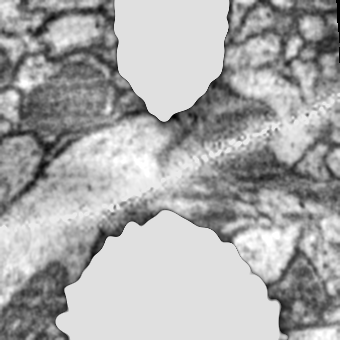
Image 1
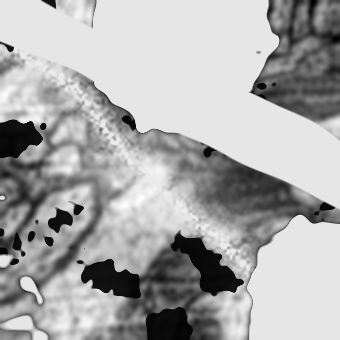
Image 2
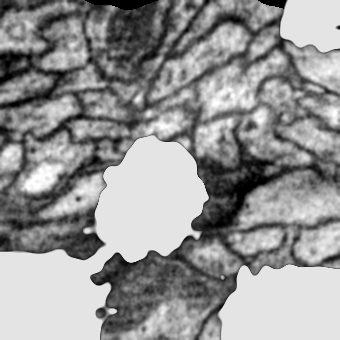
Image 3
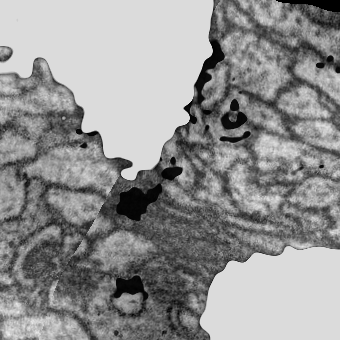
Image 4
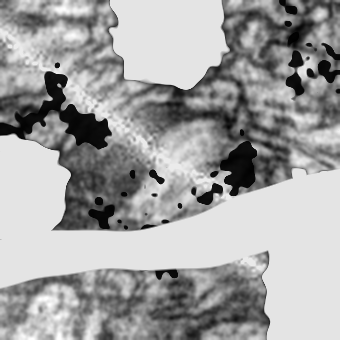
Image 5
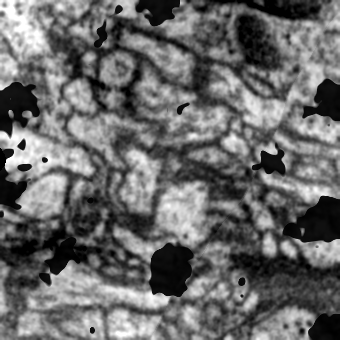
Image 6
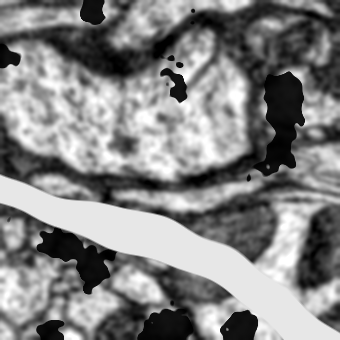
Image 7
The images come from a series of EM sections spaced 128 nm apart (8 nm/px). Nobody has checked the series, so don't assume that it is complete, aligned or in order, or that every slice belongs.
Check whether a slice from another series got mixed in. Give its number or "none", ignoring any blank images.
7

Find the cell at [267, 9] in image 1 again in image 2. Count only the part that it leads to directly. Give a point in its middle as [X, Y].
[329, 17]

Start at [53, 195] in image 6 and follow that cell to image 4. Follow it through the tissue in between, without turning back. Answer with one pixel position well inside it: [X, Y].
[1, 195]

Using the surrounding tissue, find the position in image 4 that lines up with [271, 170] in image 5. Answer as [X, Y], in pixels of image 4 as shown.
[48, 198]

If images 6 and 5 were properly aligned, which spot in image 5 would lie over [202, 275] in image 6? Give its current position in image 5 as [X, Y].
[140, 206]

